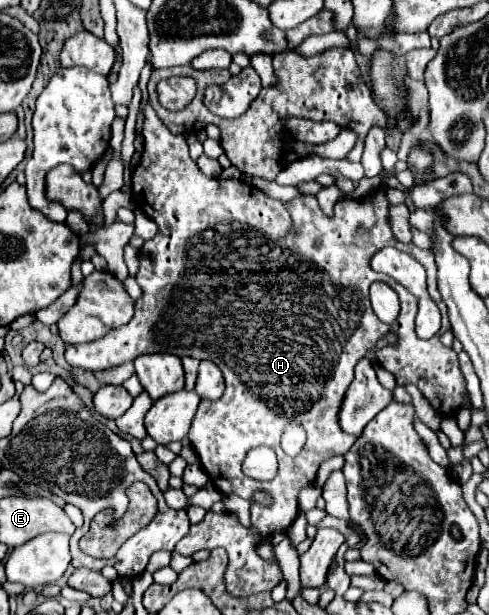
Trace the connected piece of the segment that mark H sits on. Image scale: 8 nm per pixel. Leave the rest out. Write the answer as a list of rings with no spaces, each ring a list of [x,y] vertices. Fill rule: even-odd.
[[[148,101],[144,103],[142,135],[144,153],[132,173],[132,195],[144,215],[158,225],[158,233],[140,249],[140,267],[136,281],[142,289],[142,297],[136,301],[136,315],[128,325],[114,329],[112,333],[106,333],[96,341],[68,345],[66,361],[72,367],[100,371],[116,367],[124,361],[134,361],[136,357],[146,353],[168,351],[172,355],[190,355],[200,361],[214,361],[216,367],[224,373],[224,395],[220,397],[220,401],[200,401],[200,407],[188,431],[188,439],[200,459],[200,465],[210,475],[218,491],[222,491],[224,495],[234,493],[244,499],[252,499],[252,493],[264,491],[270,493],[272,505],[252,507],[252,527],[242,527],[232,513],[220,515],[208,511],[203,521],[192,525],[188,535],[176,543],[176,551],[182,555],[192,555],[194,551],[204,547],[224,547],[230,559],[224,575],[228,593],[232,597],[250,597],[260,591],[272,591],[284,579],[282,569],[276,561],[266,561],[256,553],[256,541],[266,539],[268,535],[274,535],[278,531],[286,531],[298,515],[298,493],[302,487],[316,481],[320,463],[334,455],[344,455],[356,441],[356,437],[340,429],[338,411],[344,393],[352,383],[356,363],[366,357],[366,353],[384,333],[396,331],[400,335],[400,341],[396,347],[376,349],[374,357],[378,364],[386,367],[396,377],[398,385],[416,385],[418,391],[434,407],[434,411],[442,411],[442,417],[454,417],[464,405],[470,405],[470,395],[466,391],[466,381],[460,371],[456,351],[440,343],[440,335],[450,329],[450,321],[444,309],[444,301],[440,301],[440,293],[436,289],[436,261],[432,257],[432,251],[422,251],[414,243],[404,245],[396,241],[390,229],[390,203],[384,189],[376,189],[376,193],[370,193],[358,201],[338,201],[334,205],[333,217],[328,217],[320,209],[314,195],[302,195],[288,203],[282,203],[238,179],[206,177],[188,155],[185,137],[170,133]],[[382,247],[396,247],[400,251],[406,251],[424,265],[428,273],[428,293],[442,313],[442,329],[432,339],[424,341],[416,337],[414,319],[418,313],[418,299],[394,279],[372,271],[370,257]],[[374,281],[388,283],[400,297],[402,309],[392,325],[382,323],[372,311],[368,289]],[[288,423],[300,423],[308,433],[308,441],[296,457],[288,457],[280,449],[280,435]],[[258,445],[268,445],[278,451],[280,467],[278,475],[272,481],[254,481],[240,469],[246,453]]]

